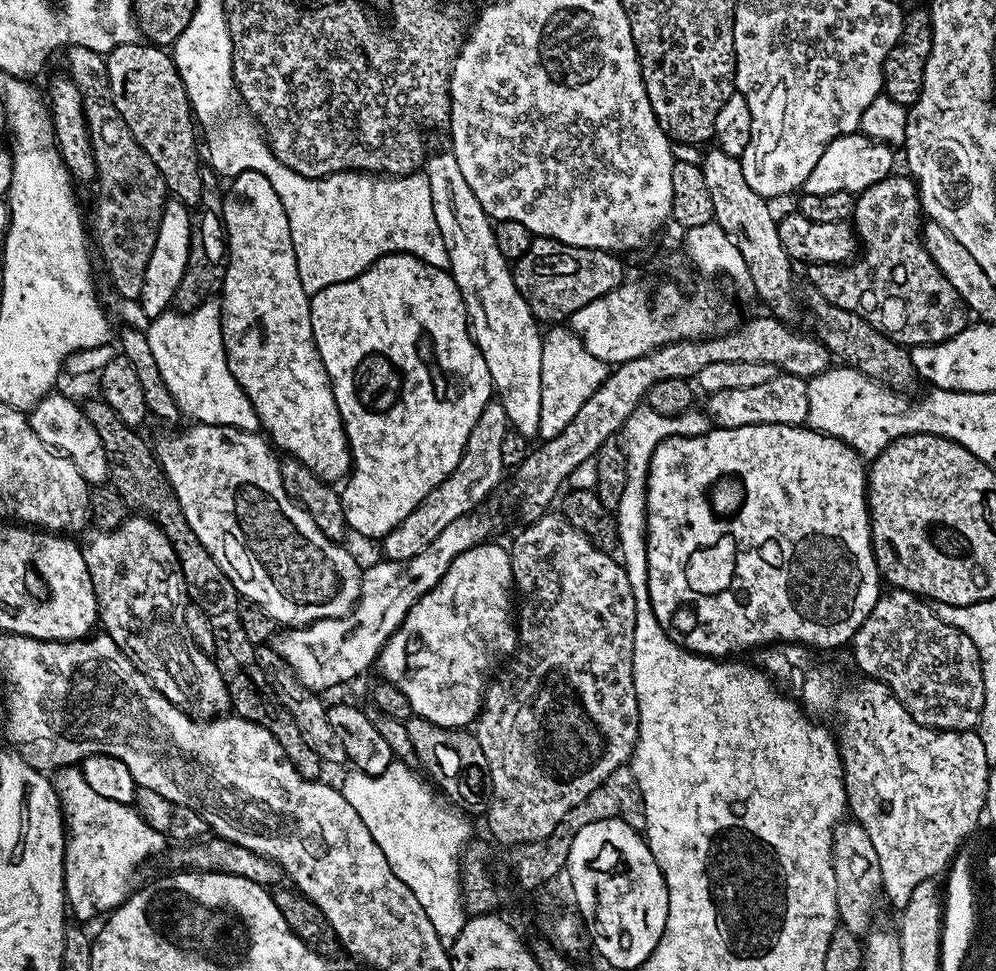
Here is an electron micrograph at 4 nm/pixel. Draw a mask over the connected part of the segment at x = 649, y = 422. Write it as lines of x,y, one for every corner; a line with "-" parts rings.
641,406
630,414
622,429
622,447
626,462
626,490
615,510
616,525
618,526
618,546
616,552
622,554
635,544
645,545
648,540
646,526
646,490
648,489
648,467
654,450
671,436
701,436
710,427
710,421
703,411
689,410
677,416
663,416
658,410

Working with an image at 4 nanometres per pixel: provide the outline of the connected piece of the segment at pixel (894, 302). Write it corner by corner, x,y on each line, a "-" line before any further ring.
893,174
882,182
874,182
865,192
856,196
856,209
852,211
851,223
856,229
863,252
859,258
837,266
835,264
807,265
808,284
822,294
834,306
842,306
842,310
850,310
858,314
874,330
886,334
897,344
915,346
917,344
942,344
954,338
970,323
969,313
964,303
958,298
958,290
946,282
942,270
930,258
924,249
922,240
922,209
920,197
916,191
916,182
911,175

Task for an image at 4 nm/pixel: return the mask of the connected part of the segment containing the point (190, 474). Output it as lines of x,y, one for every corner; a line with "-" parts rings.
195,422
189,423
187,426
189,428
181,427
176,430
181,430
181,432
176,432
173,436
168,436
165,440
154,444
156,459
160,461
160,468
164,471
164,476
170,482
170,486
182,506
182,514
186,514
186,522
190,522
190,530
194,530
194,534
198,534
198,542
202,542
202,546
206,546
206,550
210,550
214,562
218,562
218,566
222,566
226,578
232,580
232,585
236,587
241,597
247,603
259,606
277,625
288,628
299,628
305,624
313,624
326,618
338,618
351,612
360,597
361,565
356,565
355,558
343,548
345,546
343,543
326,538
326,534
322,534
322,530
318,530
318,526
314,526
314,518
310,518
310,514
306,514
306,510
301,508
290,494
286,494
286,490
282,486
280,460
273,445
259,431
247,432
230,426
197,424

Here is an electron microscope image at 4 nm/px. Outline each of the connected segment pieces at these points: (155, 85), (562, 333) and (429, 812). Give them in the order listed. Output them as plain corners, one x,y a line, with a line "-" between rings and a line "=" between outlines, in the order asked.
151,42
123,44
107,53
106,59
112,104
126,126
130,126
130,134
134,134
138,146
158,166
158,174
162,174
171,199
182,202
189,210
195,209
204,198
200,177
202,156
196,153
198,128
175,60
163,47
=
552,326
552,328
543,333
544,341
542,342
542,414
538,417
538,436
541,441
554,438
582,410
582,402
598,390
598,386
608,377
610,371
609,365
603,364
590,350
586,350
584,343
575,332
564,326
=
400,762
386,766
386,770
377,776
353,771
352,776
346,777
342,783
342,791
346,802
358,810
358,818
366,822
396,877
410,886
422,910
426,910
440,941
451,946
462,933
466,919
460,859
474,834
462,813
447,808
443,804
445,801
423,779
420,781
412,776
408,780
404,771
405,765

